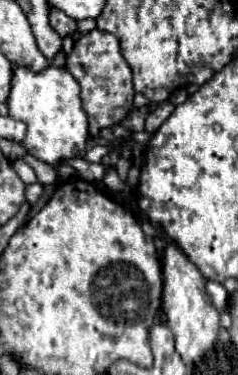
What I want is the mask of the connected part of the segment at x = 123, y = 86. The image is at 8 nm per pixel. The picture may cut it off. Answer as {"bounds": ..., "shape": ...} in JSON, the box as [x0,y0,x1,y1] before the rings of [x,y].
{"bounds":[65,29,135,137],"shape":[[[99,29],[81,35],[81,39],[73,45],[71,55],[67,57],[65,69],[77,79],[81,87],[81,101],[89,117],[89,131],[93,137],[97,137],[103,127],[113,127],[127,117],[133,107],[135,91],[131,81],[131,69],[121,55],[119,41],[115,35]]]}

